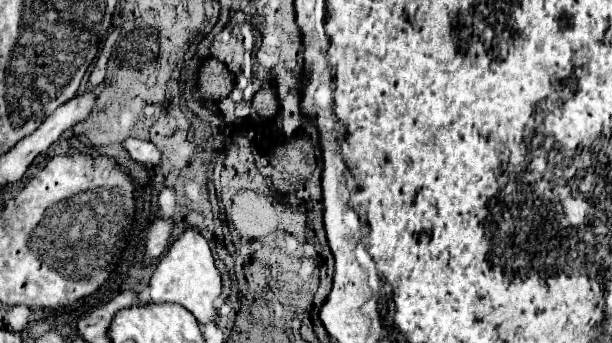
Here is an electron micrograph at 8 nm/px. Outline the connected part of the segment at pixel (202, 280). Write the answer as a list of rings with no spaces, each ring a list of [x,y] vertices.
[[[196,228],[186,230],[162,256],[150,280],[150,296],[156,304],[172,302],[184,306],[200,324],[214,322],[218,318],[216,300],[222,296],[222,274],[216,268],[208,240]]]

